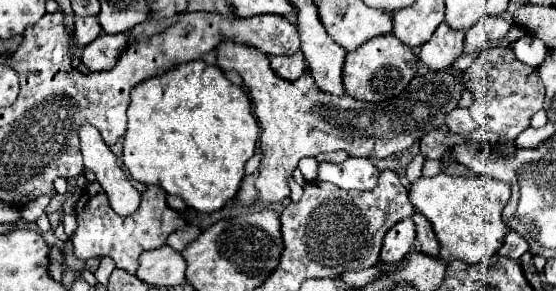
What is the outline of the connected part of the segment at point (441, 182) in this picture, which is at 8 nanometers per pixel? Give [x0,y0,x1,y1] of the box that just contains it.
[410,175,510,265]

